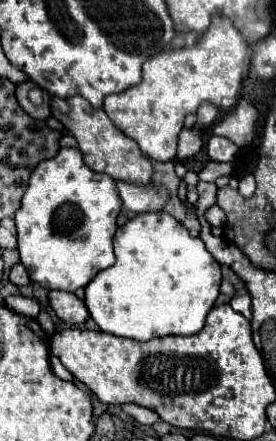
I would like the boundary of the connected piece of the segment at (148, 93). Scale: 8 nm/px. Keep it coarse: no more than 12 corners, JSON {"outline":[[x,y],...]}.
{"outline":[[215,17],[193,47],[143,63],[103,109],[149,159],[173,161],[185,115],[235,107],[247,43]]}

